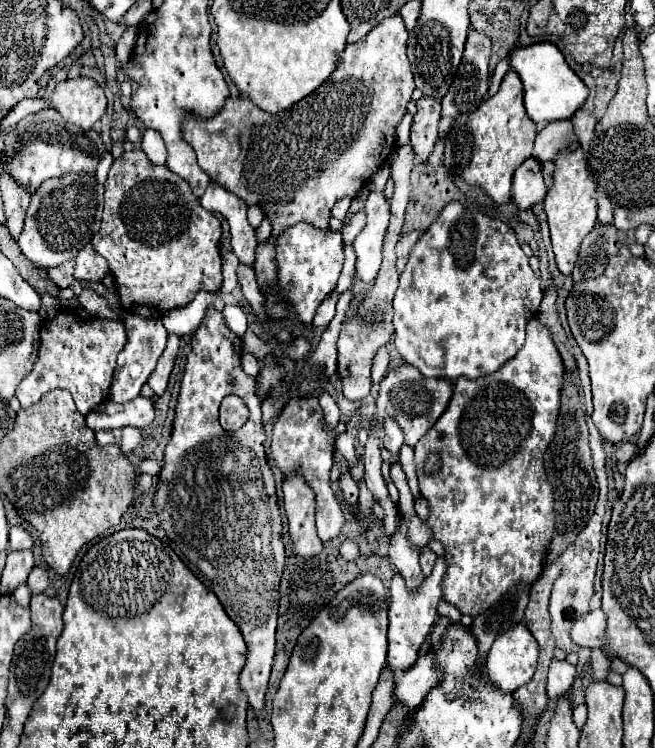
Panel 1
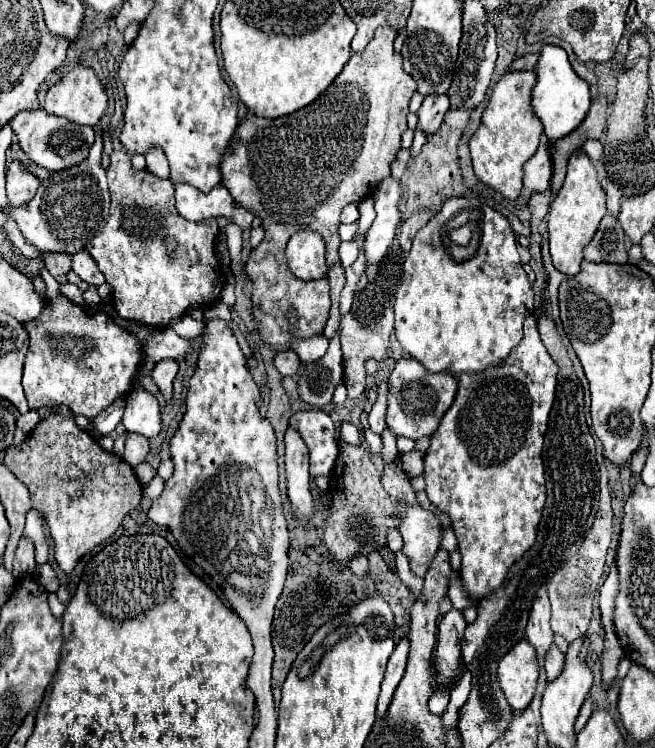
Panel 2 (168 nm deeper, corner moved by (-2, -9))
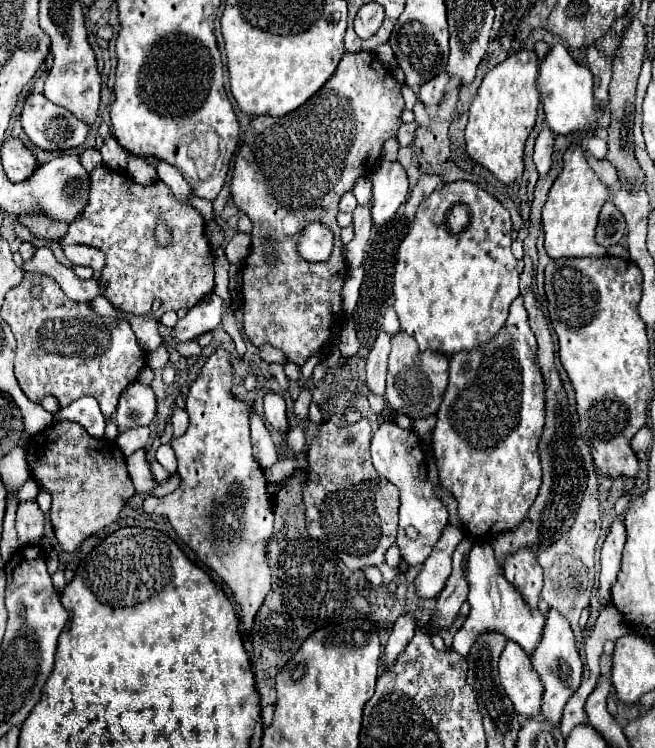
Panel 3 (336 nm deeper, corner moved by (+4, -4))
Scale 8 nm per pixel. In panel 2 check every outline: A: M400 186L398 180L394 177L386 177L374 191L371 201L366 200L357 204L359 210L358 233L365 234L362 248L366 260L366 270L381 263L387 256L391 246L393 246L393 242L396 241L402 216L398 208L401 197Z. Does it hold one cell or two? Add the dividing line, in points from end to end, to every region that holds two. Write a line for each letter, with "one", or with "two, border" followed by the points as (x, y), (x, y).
A: two, border (371, 200), (374, 205), (375, 216), (369, 229), (364, 233)

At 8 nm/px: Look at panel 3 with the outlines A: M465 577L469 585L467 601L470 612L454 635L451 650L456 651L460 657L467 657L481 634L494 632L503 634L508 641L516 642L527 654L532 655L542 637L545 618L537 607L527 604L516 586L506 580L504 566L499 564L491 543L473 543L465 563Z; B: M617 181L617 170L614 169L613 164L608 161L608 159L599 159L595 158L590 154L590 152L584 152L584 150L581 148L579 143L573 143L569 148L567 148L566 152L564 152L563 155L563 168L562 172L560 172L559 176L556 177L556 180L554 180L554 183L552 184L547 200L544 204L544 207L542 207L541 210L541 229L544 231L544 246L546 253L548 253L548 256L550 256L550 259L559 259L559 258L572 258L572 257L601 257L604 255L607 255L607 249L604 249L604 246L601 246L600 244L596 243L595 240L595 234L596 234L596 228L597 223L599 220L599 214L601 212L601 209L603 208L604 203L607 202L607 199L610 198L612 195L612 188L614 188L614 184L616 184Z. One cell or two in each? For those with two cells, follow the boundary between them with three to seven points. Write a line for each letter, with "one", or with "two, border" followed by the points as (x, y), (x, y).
A: one
B: two, border (585, 152), (584, 156), (587, 164), (610, 190)

